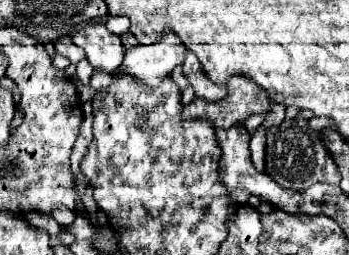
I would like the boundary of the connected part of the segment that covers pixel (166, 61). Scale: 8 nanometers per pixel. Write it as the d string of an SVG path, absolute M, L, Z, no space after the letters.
M171 36L161 38L149 46L127 48L121 70L141 78L149 86L159 86L163 78L171 74L175 66L181 66L185 60L185 46L181 42L171 44Z

